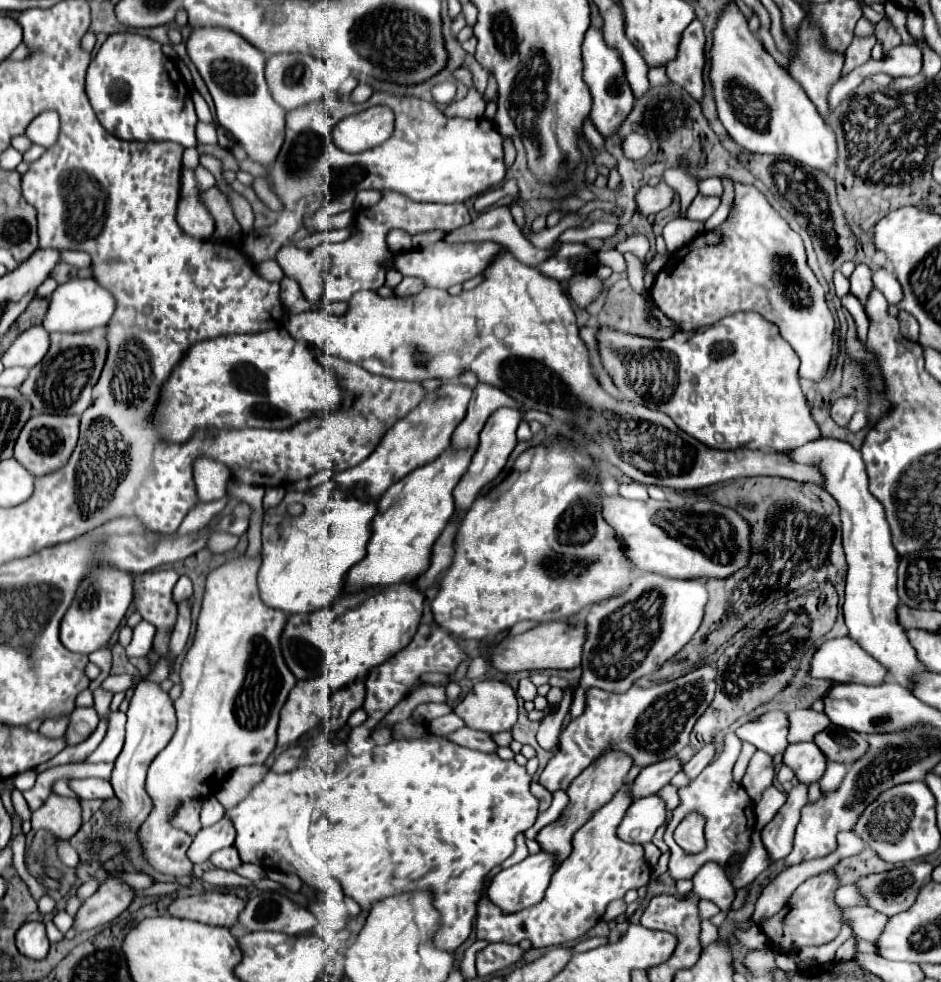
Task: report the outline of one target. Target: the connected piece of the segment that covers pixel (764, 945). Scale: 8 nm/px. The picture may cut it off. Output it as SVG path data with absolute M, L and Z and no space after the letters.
M753 925L749 931L733 933L733 935L737 937L739 943L743 943L743 945L747 945L747 947L751 947L751 949L757 949L757 951L761 951L761 949L769 949L769 943L765 941L767 937L763 935L763 931L761 931L757 925Z

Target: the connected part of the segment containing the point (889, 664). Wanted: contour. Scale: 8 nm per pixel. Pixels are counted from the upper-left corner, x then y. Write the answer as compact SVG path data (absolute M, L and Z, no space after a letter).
M819 437L805 443L803 447L793 449L789 457L799 465L815 467L823 477L821 487L839 505L839 517L843 523L843 551L849 563L843 603L849 637L857 641L883 667L887 667L899 685L909 687L911 677L919 671L925 671L925 667L919 663L919 659L915 659L915 649L895 619L899 605L895 589L899 559L891 545L891 533L883 505L871 495L867 487L867 473L861 453L851 447L851 443L833 437Z

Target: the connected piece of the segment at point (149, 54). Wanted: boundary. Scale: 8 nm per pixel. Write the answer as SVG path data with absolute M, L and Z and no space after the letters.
M137 33L109 35L89 65L85 91L101 125L119 139L175 141L183 147L197 145L197 115L191 95L175 63L165 57L161 45L149 37Z

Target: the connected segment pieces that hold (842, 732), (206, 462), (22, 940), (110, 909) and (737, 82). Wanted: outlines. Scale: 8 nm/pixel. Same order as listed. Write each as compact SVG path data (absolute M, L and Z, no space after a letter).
M829 725L821 733L817 733L813 743L823 751L827 759L841 763L849 763L851 759L857 759L859 755L863 755L863 751L867 751L865 735L837 725Z
M197 457L193 461L193 477L197 485L197 495L203 503L217 501L225 497L225 487L231 477L227 465L211 459L211 457Z
M25 921L17 931L17 949L31 959L43 959L49 951L45 925L41 921Z
M109 873L109 877L99 885L97 893L91 895L79 909L75 917L77 931L83 929L87 931L113 921L129 907L133 897L135 897L135 889L123 883L113 873Z
M735 5L725 7L713 37L713 95L719 119L731 139L751 153L789 155L793 161L805 163L823 173L831 173L839 157L833 129L817 113L799 83L795 83L795 79L763 49L761 41L749 31L747 19Z

